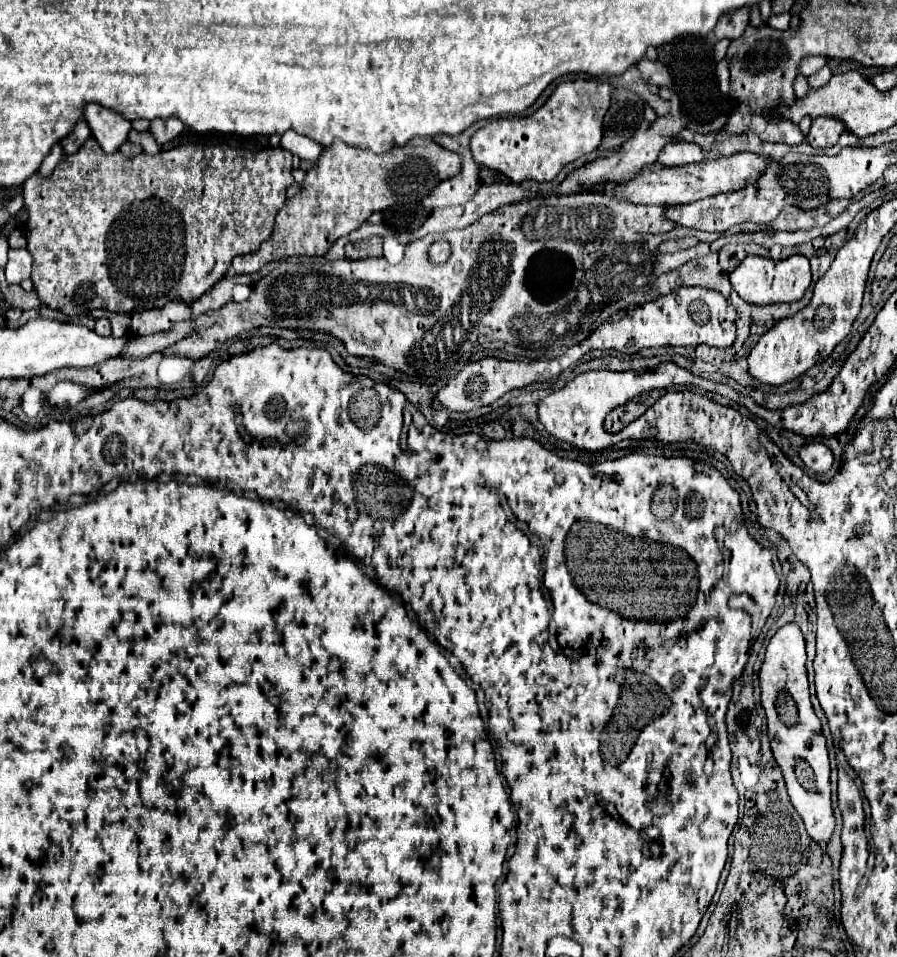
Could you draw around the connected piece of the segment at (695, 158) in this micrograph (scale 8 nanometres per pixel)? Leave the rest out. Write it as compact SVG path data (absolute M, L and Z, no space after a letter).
M670 142L662 148L658 162L662 166L682 166L690 162L700 162L702 150L698 144L688 144L688 142Z

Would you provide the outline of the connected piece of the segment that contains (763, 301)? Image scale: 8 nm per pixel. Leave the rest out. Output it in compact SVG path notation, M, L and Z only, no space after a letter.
M796 254L778 262L760 256L746 256L742 264L730 274L730 282L738 296L750 304L766 306L774 302L796 302L810 286L810 262L808 258Z

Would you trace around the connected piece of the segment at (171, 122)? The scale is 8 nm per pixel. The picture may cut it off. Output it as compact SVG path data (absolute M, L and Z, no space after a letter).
M156 118L150 124L150 132L158 144L166 144L174 140L182 130L184 130L184 124L180 122L180 118L166 118L166 120Z

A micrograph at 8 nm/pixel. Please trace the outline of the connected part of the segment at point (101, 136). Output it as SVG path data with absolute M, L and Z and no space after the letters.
M90 102L88 108L84 108L84 120L88 122L92 136L100 142L102 150L106 154L116 152L128 138L130 132L130 122L124 120L120 114Z

